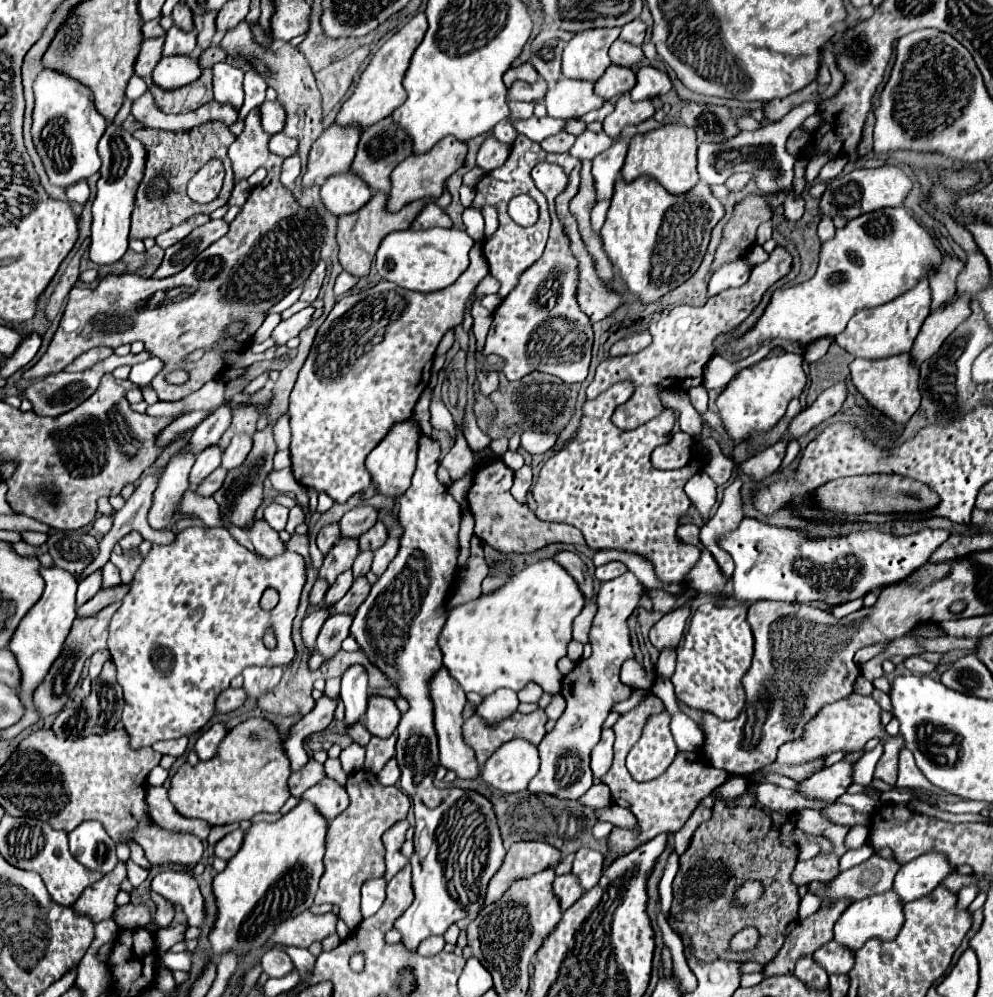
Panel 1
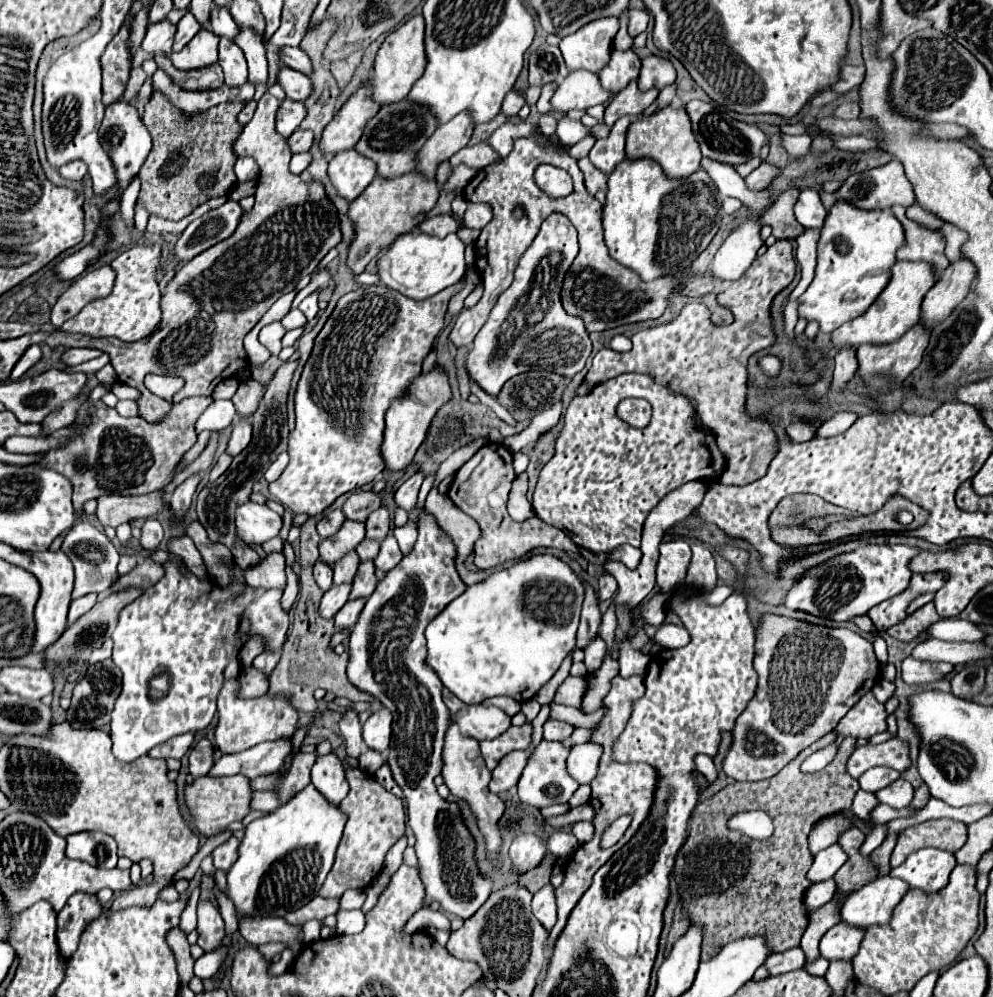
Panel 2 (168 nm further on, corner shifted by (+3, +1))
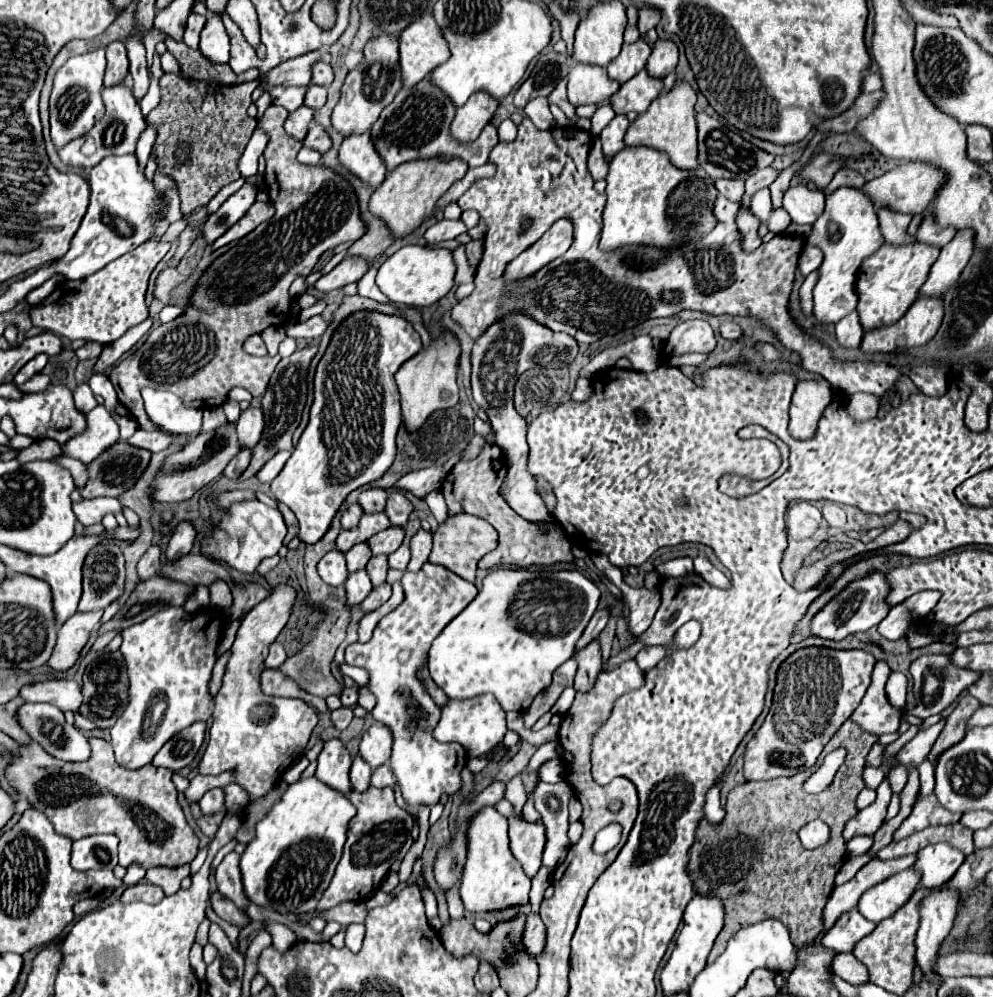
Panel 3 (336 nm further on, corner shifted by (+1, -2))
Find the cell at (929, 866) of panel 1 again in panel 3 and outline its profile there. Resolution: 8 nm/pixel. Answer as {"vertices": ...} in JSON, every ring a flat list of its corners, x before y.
{"vertices":[[940,842,922,848,916,854,916,862,910,868,920,872,920,884,924,888,938,888,956,874,964,858,966,856,960,850]]}

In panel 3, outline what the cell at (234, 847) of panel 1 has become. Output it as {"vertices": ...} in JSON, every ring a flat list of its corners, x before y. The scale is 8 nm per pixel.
{"vertices":[[230,852,224,856,220,866,216,868,216,882,218,882,218,892,222,892,228,900,238,904,242,910,246,910,248,900,242,892,242,880,240,880,240,854]]}

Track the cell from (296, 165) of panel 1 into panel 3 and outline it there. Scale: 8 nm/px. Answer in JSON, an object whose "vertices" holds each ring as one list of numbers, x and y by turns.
{"vertices":[[302,148,300,152,298,152,298,162,300,164,308,164,308,166,316,166,316,164,320,164,320,152,316,152,316,150,310,150,310,148]]}

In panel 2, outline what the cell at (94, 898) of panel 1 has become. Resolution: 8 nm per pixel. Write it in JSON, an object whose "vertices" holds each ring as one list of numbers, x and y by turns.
{"vertices":[[76,893,72,895,64,909,58,913,58,949,62,949,62,957,70,957,78,947,80,935,86,925,102,913,102,905,96,901,94,895]]}

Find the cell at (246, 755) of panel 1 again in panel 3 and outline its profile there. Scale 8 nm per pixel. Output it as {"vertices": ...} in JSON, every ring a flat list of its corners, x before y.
{"vertices":[[212,788,208,790,202,798,200,798,200,808,204,814,212,816,216,812,224,812,226,804,224,804,224,790,222,788]]}

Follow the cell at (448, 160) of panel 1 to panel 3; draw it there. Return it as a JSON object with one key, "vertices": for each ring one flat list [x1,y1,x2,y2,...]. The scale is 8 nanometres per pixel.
{"vertices":[[476,92,476,96,472,96,472,100,464,104,464,108,456,110,450,134,462,144,474,142,480,136,482,128,492,120,496,108,498,108,496,100,488,100,484,92]]}

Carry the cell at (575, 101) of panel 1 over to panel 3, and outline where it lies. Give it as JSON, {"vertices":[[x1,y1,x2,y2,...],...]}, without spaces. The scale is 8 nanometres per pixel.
{"vertices":[[574,64,568,74,568,102,574,106,580,104,602,104,616,90,618,82,608,80,604,68,596,68,590,64]]}

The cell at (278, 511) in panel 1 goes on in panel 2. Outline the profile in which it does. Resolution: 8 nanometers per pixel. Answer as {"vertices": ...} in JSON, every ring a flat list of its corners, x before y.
{"vertices":[[242,503,236,509,236,533,244,545,262,545,282,529,282,517,258,503]]}

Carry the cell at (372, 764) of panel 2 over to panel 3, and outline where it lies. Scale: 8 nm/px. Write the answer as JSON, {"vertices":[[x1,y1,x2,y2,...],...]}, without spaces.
{"vertices":[[382,764,382,766,378,766,374,772,372,772,372,786,376,786,376,788,384,788,384,786,394,786,396,784,396,778,394,778,394,774,392,774,392,768,390,768,390,764]]}

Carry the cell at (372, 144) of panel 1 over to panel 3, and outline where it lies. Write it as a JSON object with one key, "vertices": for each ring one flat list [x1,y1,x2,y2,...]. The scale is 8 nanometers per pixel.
{"vertices":[[422,80,420,84,416,84,416,88,402,88,396,94,396,98,382,110,380,118,372,124,372,130,370,130,376,152,384,160,386,168,394,170,404,162,430,160,430,158,442,158,442,160,460,158,470,168,486,164,492,148,498,144,498,130,494,128,494,124,488,124,482,130,482,136,478,136,474,142,460,144,450,136,450,122,454,114,456,114,456,108,452,108,452,102,448,102,448,96,442,96,442,92,436,92,436,88,428,84,428,80]]}

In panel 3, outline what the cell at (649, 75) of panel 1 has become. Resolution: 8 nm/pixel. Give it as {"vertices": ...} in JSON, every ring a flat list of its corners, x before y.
{"vertices":[[658,40,652,48,652,54,648,58,646,70,654,78,664,78,670,72,674,72,678,64,678,48,672,40]]}

